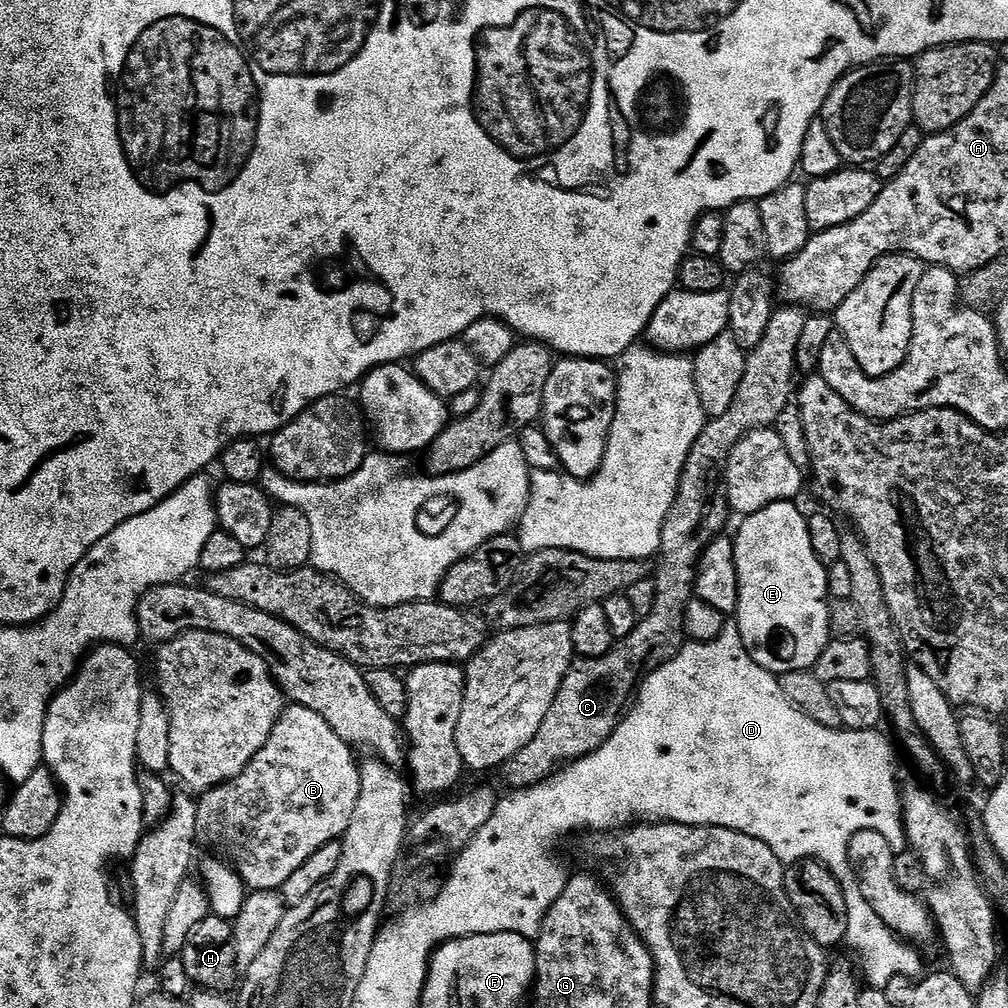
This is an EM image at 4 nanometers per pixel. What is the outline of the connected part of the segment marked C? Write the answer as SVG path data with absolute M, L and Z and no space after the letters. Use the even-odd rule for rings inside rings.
M780 306L772 313L769 326L762 335L758 346L754 346L746 356L746 370L742 374L742 382L738 385L738 394L734 394L734 402L730 402L730 410L721 416L713 416L705 423L702 434L694 438L694 446L690 446L690 454L686 458L686 466L680 475L678 490L674 502L670 506L670 514L666 514L666 522L662 522L662 538L658 559L654 564L654 579L656 582L656 601L654 610L649 616L643 617L636 629L626 638L617 640L612 649L602 658L593 660L577 659L571 670L566 674L554 702L550 702L550 710L546 710L546 718L542 718L542 726L538 726L538 734L529 744L502 765L504 780L509 789L529 788L541 784L558 771L558 766L571 764L573 760L580 760L586 754L598 750L614 734L625 712L630 707L630 701L638 688L638 681L649 672L658 670L667 660L672 660L680 653L686 643L683 618L687 604L694 599L694 585L696 582L696 567L700 564L700 556L704 552L704 545L710 543L725 531L724 523L730 517L727 499L721 491L722 465L728 461L730 450L742 439L747 432L759 428L771 428L776 419L784 412L784 407L790 404L794 396L792 375L797 375L795 350L801 339L803 326L808 316L805 309L795 306Z

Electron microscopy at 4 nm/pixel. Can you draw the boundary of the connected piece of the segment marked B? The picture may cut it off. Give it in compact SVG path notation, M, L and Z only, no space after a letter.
M289 703L278 718L270 738L266 738L266 746L262 746L262 750L258 750L258 754L254 754L254 758L250 758L246 770L242 770L242 774L238 774L238 778L225 784L219 784L217 788L212 788L199 797L196 805L197 841L203 847L205 844L212 851L209 853L215 854L219 859L227 862L239 874L245 889L253 892L279 890L286 882L286 878L290 878L290 874L294 874L294 870L298 870L298 866L302 866L302 862L306 862L306 858L310 858L310 854L314 854L314 850L322 850L322 846L326 846L332 840L340 840L350 826L350 818L354 818L354 806L360 797L360 764L352 755L354 755L353 749L346 742L342 742L342 738L338 738L338 734L334 734L334 730L330 730L330 726L326 726L326 718L322 718L322 714L314 714L314 710L306 710L306 706L301 704Z

